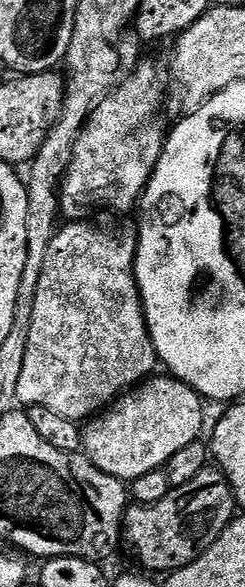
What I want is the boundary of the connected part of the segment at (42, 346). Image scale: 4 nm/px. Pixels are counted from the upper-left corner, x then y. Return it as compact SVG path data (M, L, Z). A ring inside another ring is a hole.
M69 223L60 228L56 237L51 241L51 249L47 249L47 261L43 261L43 277L39 277L39 289L35 293L35 313L31 313L31 333L27 337L27 357L23 357L23 373L19 373L19 389L17 390L17 401L22 408L28 409L31 407L42 407L43 409L51 409L55 413L63 413L63 417L75 419L78 421L88 420L90 417L96 416L98 412L110 406L122 393L129 391L142 384L156 372L156 367L159 367L157 350L151 337L149 336L149 326L145 320L145 310L141 304L141 291L137 288L137 233L138 228L133 227L96 227L93 223Z

